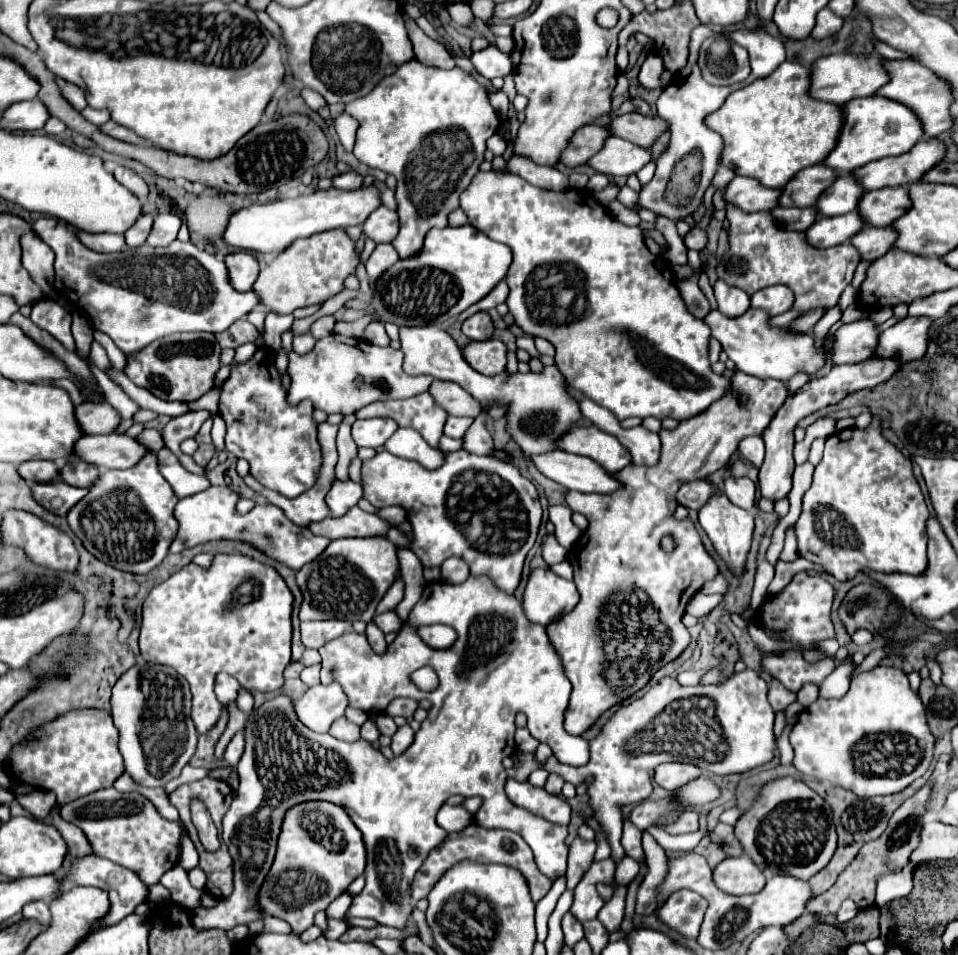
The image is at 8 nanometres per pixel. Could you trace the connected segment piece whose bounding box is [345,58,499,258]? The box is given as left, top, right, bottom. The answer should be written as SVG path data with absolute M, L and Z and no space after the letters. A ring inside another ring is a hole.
M415 58L399 66L395 74L383 78L365 98L349 102L345 112L359 120L357 140L353 148L355 158L369 168L383 170L397 178L395 198L399 202L397 214L401 220L401 228L391 244L395 246L399 258L411 258L411 254L417 254L421 250L425 234L431 228L447 226L449 212L459 206L459 194L479 172L487 138L499 130L499 116L489 104L485 88L469 72L461 68L439 70L433 66L425 66Z

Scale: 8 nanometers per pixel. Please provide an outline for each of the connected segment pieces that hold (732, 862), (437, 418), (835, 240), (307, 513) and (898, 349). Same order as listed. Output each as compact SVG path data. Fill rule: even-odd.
M749 856L725 858L713 872L715 884L727 894L757 894L767 884L763 872Z
M429 392L407 400L376 401L356 412L357 419L393 418L399 426L417 430L433 448L437 448L447 420L447 412L433 400Z
M853 210L851 214L835 216L835 218L817 218L817 222L805 232L807 242L817 248L829 248L847 242L853 238L859 230L863 230L865 222L859 214L859 210Z
M327 422L319 424L319 444L321 444L321 448L323 448L323 468L321 468L321 474L319 474L317 484L315 484L313 488L309 488L307 492L303 492L301 496L297 496L297 498L285 498L285 496L283 496L283 494L279 494L279 492L267 492L267 488L265 488L263 484L255 482L255 478L253 478L251 474L247 474L247 476L245 476L247 486L251 486L251 488L253 488L253 490L257 490L259 494L267 496L267 500L269 500L271 504L279 506L279 508L285 512L285 516L287 516L293 524L297 524L297 526L307 528L311 522L319 522L319 520L327 518L327 516L329 516L329 510L327 510L327 504L325 504L325 496L327 496L327 492L331 490L331 482L335 480L335 464L337 464L335 436L337 436L337 426L327 424Z
M907 316L901 322L897 322L893 328L881 334L875 354L885 358L899 356L901 362L923 358L923 352L927 352L931 326L933 326L933 320L929 318Z

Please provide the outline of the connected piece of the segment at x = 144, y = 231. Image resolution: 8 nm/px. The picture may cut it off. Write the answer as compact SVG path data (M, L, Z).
M149 214L141 216L141 218L125 232L125 242L127 242L127 246L135 248L135 246L145 244L147 234L151 232L151 226L153 226L153 216L149 216Z

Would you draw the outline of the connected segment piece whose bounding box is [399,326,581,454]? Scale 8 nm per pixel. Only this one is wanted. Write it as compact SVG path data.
M409 326L409 328L399 328L399 336L401 336L401 350L405 354L405 364L403 370L407 374L431 374L437 380L449 380L459 384L461 388L465 388L475 400L479 400L483 406L493 400L493 402L507 402L511 404L507 408L507 430L513 434L515 442L519 444L519 448L525 454L543 454L543 452L551 452L555 450L555 442L571 428L577 424L577 420L581 418L579 412L579 404L575 404L575 400L567 394L565 390L565 380L563 374L559 372L557 366L545 366L543 374L535 374L535 372L527 372L527 374L515 374L515 376L507 376L507 374L499 374L499 376L483 376L477 370L473 370L467 360L463 358L463 352L459 350L457 342L441 328L437 326Z

